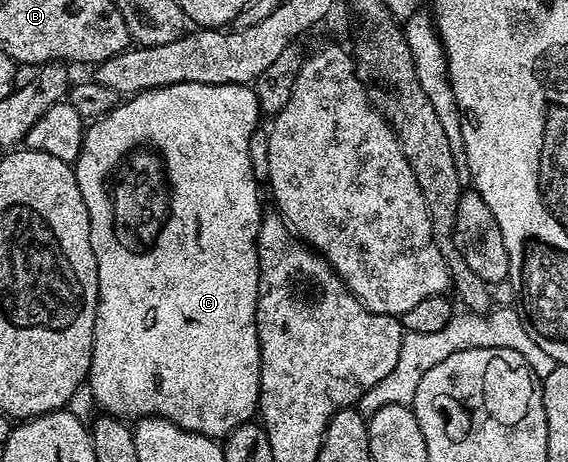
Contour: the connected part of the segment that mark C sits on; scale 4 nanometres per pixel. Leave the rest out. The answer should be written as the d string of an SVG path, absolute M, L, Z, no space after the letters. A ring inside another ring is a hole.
M169 84L166 87L151 88L139 91L132 97L118 103L111 113L101 119L94 119L85 128L85 137L81 140L81 151L77 154L75 170L79 181L79 193L83 193L83 205L87 205L87 217L91 229L91 249L95 253L97 262L97 276L99 277L99 293L97 294L97 316L95 317L95 333L93 334L93 352L89 366L89 383L94 393L96 406L106 415L114 416L126 421L136 421L142 417L156 417L169 419L188 431L206 435L208 439L224 440L236 427L250 422L258 414L261 401L261 350L257 336L257 294L259 293L259 257L257 256L257 234L261 228L263 210L261 199L257 196L257 183L253 180L253 159L249 156L249 146L253 143L253 130L257 127L257 119L261 115L261 106L257 103L257 93L252 86L246 84Z

